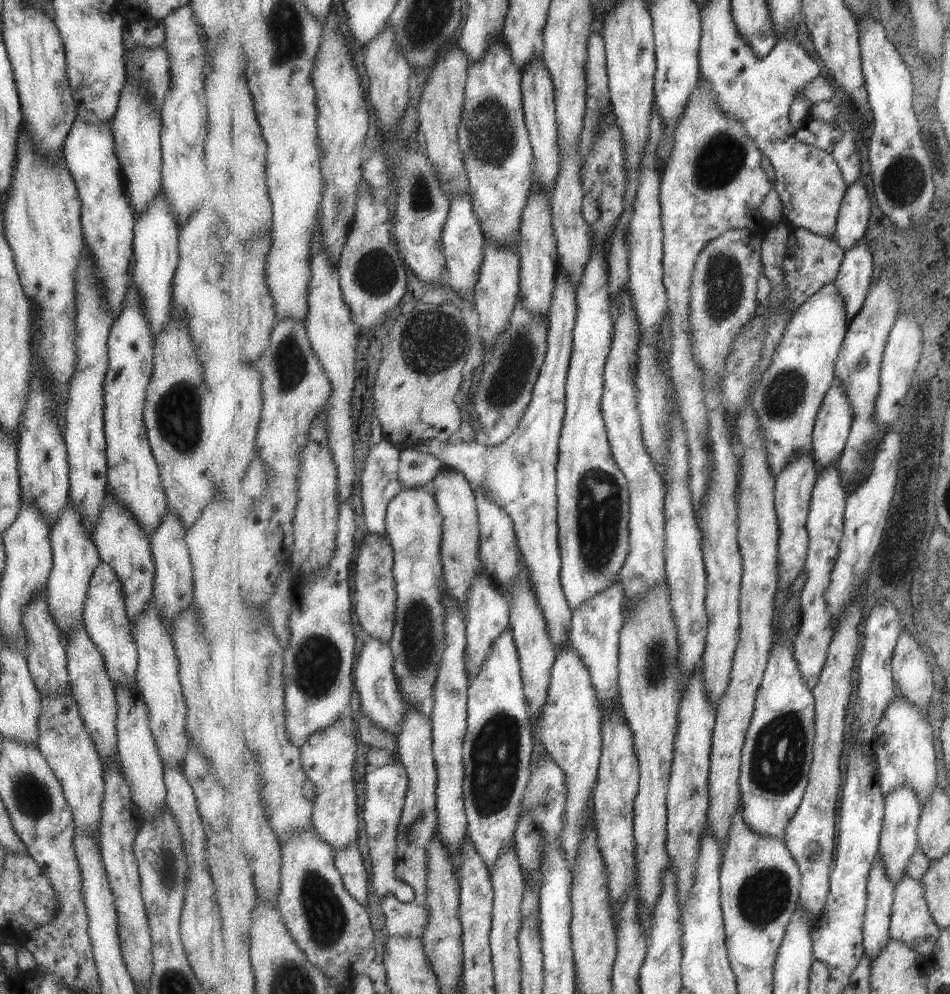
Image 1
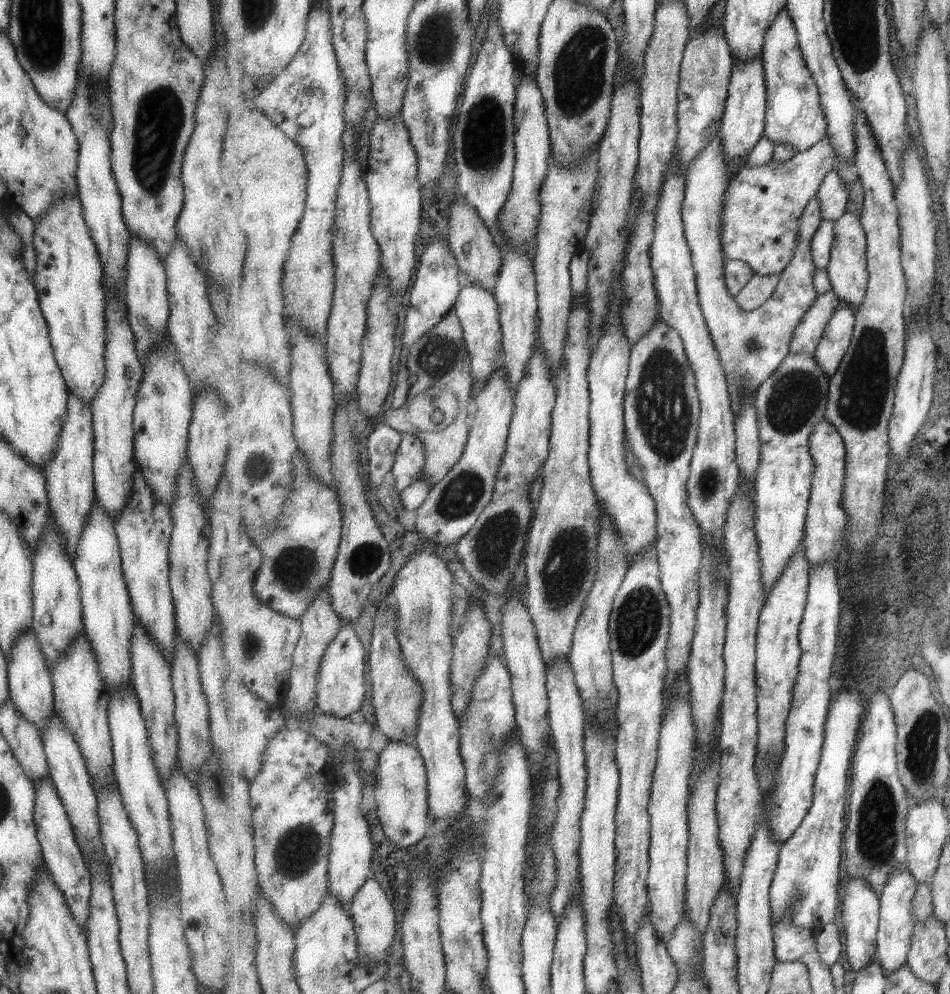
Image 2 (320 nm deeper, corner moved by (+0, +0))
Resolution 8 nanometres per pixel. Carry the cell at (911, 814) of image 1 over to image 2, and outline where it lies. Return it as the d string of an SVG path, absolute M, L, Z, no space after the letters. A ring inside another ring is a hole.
M909 868L897 871L889 879L889 884L880 896L880 927L878 928L877 960L889 978L908 964L908 954L912 950L912 938L916 928L915 898L918 882Z

